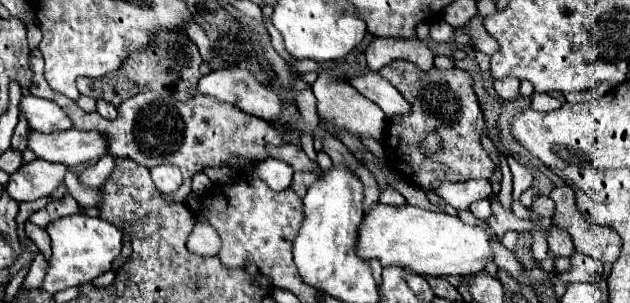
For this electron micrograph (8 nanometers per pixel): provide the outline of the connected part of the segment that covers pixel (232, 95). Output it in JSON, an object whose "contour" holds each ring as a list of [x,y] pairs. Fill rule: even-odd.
{"contour":[[[231,68],[209,72],[199,80],[197,92],[263,120],[277,120],[281,116],[277,94],[265,84],[259,84],[247,70]]]}

